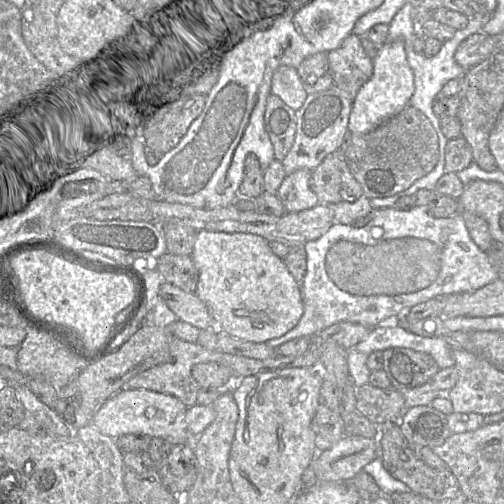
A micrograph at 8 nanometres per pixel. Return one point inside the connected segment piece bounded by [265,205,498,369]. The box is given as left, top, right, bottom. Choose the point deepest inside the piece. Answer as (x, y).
(369, 275)

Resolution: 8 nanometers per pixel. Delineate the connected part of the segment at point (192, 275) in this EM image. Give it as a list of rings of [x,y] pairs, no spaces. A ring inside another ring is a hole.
[[[166,252],[153,264],[160,272],[163,281],[186,292],[196,292],[199,273],[191,256],[174,255]]]

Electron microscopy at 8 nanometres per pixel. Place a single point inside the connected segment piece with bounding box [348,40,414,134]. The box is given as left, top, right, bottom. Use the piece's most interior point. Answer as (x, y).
(389, 90)

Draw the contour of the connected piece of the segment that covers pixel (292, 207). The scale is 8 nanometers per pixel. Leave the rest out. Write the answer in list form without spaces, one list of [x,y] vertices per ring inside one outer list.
[[[300,169],[284,178],[277,196],[286,212],[307,210],[320,203],[310,187],[311,172],[309,169]]]

